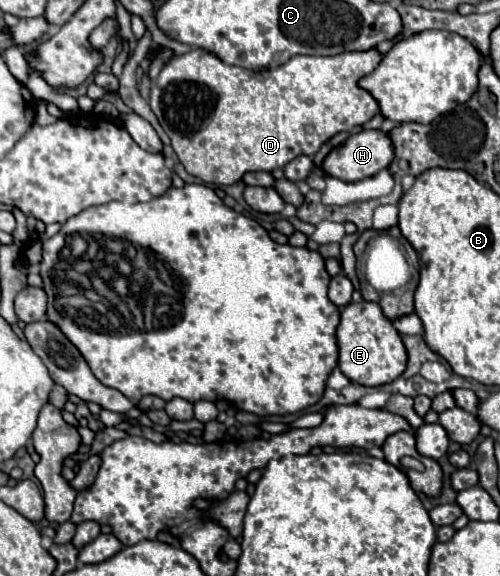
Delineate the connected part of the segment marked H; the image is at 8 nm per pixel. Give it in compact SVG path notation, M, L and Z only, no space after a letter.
M361 131L335 147L321 165L321 171L341 181L361 181L387 169L393 159L393 145L381 131Z

